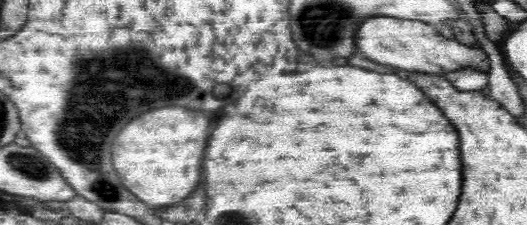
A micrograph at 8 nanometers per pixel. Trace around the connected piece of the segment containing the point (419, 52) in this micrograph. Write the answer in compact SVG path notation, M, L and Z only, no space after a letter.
M369 17L362 19L356 33L357 51L383 65L393 65L399 69L421 73L447 73L469 67L488 74L488 54L483 49L462 45L455 39L447 39L438 34L437 27L432 24L410 19Z

